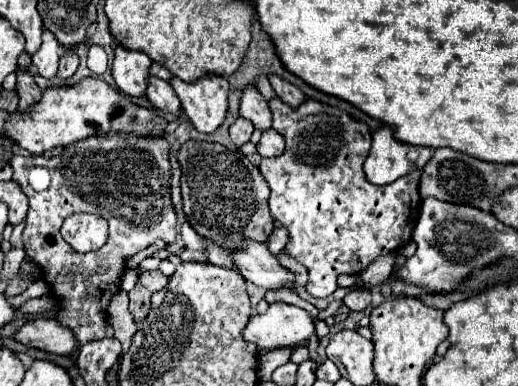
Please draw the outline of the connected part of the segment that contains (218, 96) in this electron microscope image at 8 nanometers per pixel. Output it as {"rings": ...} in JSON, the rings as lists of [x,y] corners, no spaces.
{"rings":[[[205,76],[193,84],[171,78],[171,86],[177,92],[189,122],[199,132],[213,134],[225,122],[229,94],[229,82],[225,78]]]}

